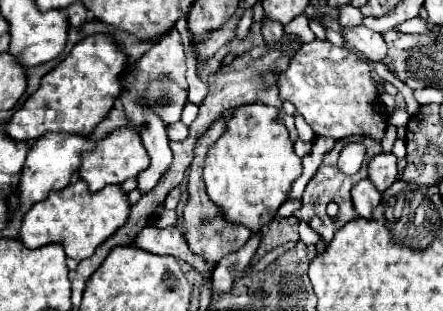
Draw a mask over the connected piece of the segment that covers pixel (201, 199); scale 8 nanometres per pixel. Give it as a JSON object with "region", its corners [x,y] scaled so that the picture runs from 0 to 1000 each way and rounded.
{"region":[[[510,367],[497,373],[483,399],[474,399],[474,412],[442,457],[438,521],[429,534],[429,572],[424,572],[424,656],[415,669],[415,759],[420,759],[420,778],[424,778],[429,804],[442,823],[456,823],[474,849],[492,849],[492,836],[501,836],[519,810],[533,810],[564,765],[564,752],[555,752],[555,740],[546,740],[546,727],[510,727],[510,714],[501,714],[501,701],[492,701],[492,688],[483,688],[483,656],[474,650],[474,637],[460,611],[460,585],[456,585],[456,540],[460,540],[465,489],[510,424],[510,392],[515,392],[515,373]]]}

